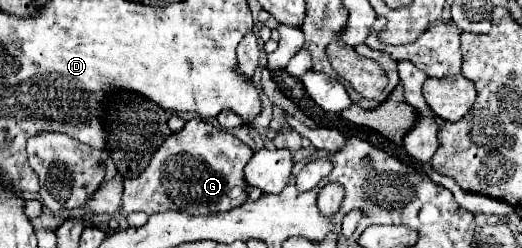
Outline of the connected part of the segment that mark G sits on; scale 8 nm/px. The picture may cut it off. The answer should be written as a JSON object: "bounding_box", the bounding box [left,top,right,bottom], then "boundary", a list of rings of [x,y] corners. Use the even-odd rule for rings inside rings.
{"bounding_box":[123,119,253,215],"boundary":[[[189,119],[181,131],[163,141],[139,179],[125,179],[123,213],[143,211],[153,215],[175,209],[189,215],[211,215],[231,211],[249,197],[243,169],[251,157],[253,151],[229,131],[199,119]]]}

